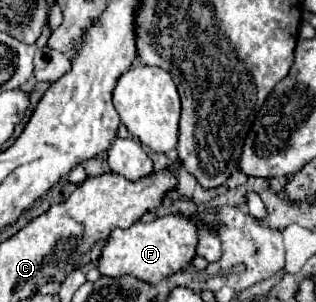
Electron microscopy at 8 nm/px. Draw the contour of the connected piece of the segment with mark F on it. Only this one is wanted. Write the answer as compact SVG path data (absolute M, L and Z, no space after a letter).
M175 214L175 216L163 216L153 222L135 222L131 228L115 228L107 236L107 242L101 250L99 256L99 272L109 278L119 278L119 276L135 276L147 284L157 284L163 278L169 278L171 274L185 270L195 252L197 246L197 216L185 216L185 214Z

